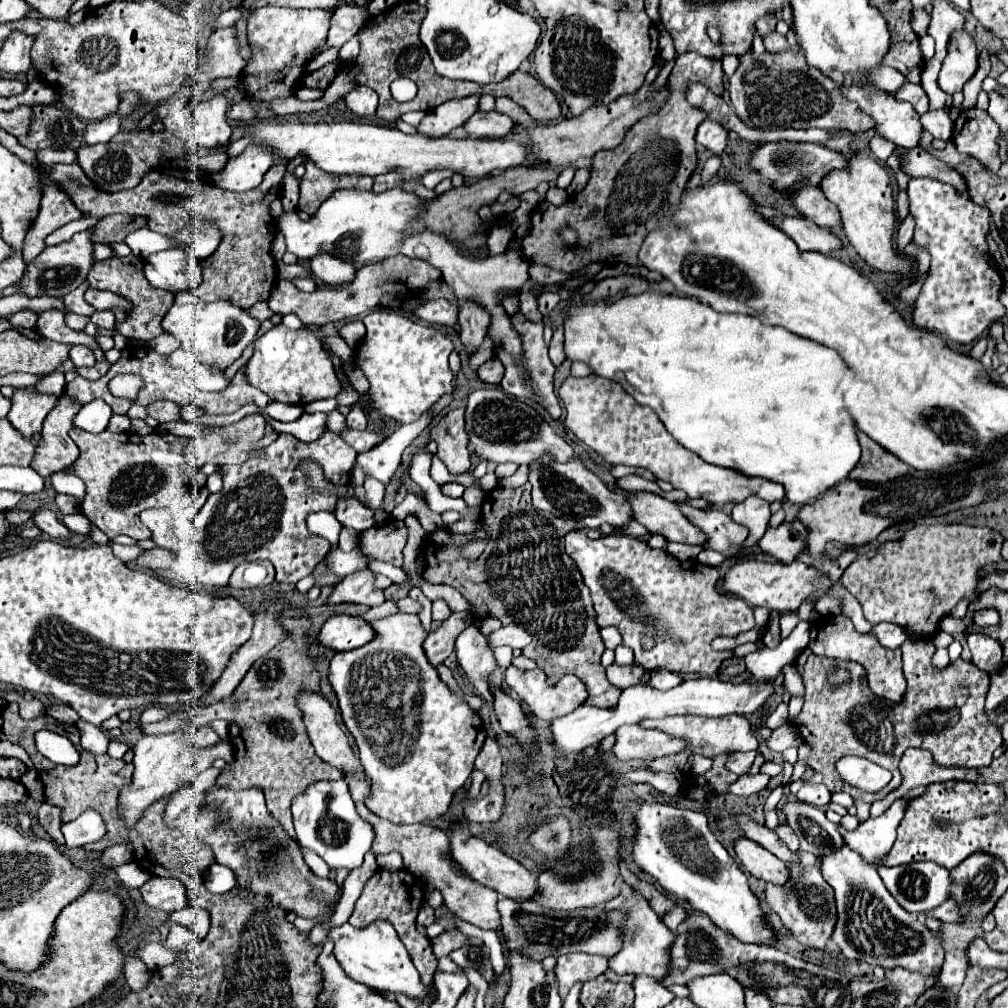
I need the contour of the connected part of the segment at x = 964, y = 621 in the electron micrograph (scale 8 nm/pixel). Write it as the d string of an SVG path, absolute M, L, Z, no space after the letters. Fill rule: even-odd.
M946 616L940 623L940 629L946 633L963 633L964 629L972 623L973 618L971 616L965 616L963 618L953 618Z

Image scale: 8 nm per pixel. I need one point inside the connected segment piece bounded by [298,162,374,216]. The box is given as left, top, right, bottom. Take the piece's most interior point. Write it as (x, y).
(315, 186)

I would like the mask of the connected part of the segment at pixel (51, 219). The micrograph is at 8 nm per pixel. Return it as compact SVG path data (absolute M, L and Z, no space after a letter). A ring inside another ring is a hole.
M48 186L42 196L40 214L36 218L36 224L32 226L30 234L26 234L24 240L24 262L28 264L32 258L36 258L44 250L44 240L48 234L52 234L56 228L82 218L84 214L72 204L72 200L58 188Z

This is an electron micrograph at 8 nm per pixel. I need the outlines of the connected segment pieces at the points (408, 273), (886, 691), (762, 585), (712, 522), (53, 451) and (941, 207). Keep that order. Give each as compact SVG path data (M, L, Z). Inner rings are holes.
M396 254L392 258L384 258L380 262L372 262L356 270L356 276L350 284L342 288L318 288L312 294L300 292L294 288L292 282L288 280L278 280L270 298L268 298L268 308L278 314L296 314L304 326L324 326L330 322L340 322L340 320L354 320L360 318L374 308L378 308L382 296L398 296L398 298L412 298L416 292L428 288L430 282L440 280L442 272L434 266L430 266L424 260L418 258L406 258L402 254Z
M832 616L824 624L822 620L816 622L816 634L810 638L808 648L818 656L830 656L838 660L854 660L866 668L870 688L876 696L886 698L890 702L900 702L906 690L906 680L902 676L902 660L900 650L888 650L878 644L878 640L870 634L858 634L854 630L854 624L846 616Z
M742 556L740 560L736 560L728 568L726 576L722 578L724 592L738 596L752 606L764 606L764 608L776 610L776 612L798 610L798 606L802 604L804 598L808 598L808 596L818 598L830 586L832 586L832 582L824 574L820 574L814 566L808 566L804 562L792 562L790 566L784 566L780 562L766 562L766 560L758 560L754 556Z
M676 502L676 504L682 510L682 514L686 514L686 518L706 534L704 548L722 550L724 554L728 554L728 558L734 558L736 554L740 554L738 546L748 536L748 530L744 526L736 524L722 510L700 510L686 502Z
M64 392L62 396L58 396L56 406L46 416L42 428L42 440L38 442L32 462L32 468L40 476L50 476L52 472L70 466L78 458L78 448L68 436L68 430L74 426L72 420L78 414L80 406L82 404L74 402Z
M912 178L906 192L910 216L916 222L912 244L926 248L932 256L930 270L914 302L912 324L948 342L972 344L992 322L1002 320L1006 314L1000 302L1004 280L990 258L986 242L990 234L990 212L986 206L978 206L968 198L968 194L958 194L954 186L930 178Z

